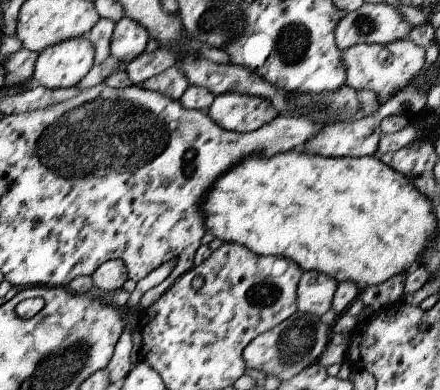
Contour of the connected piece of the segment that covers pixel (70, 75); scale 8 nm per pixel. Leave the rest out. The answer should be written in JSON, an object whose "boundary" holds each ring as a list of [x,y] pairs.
{"boundary":[[[82,35],[55,44],[39,54],[33,70],[34,84],[55,89],[72,88],[95,63],[95,46]]]}

